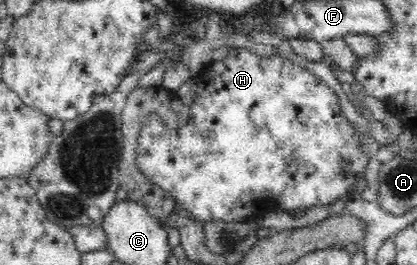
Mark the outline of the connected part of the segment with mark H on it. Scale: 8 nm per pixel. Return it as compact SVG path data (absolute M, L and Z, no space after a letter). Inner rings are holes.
M232 48L229 54L222 60L211 62L208 64L201 72L199 72L195 77L194 81L196 82L196 98L190 105L190 117L189 122L178 128L168 128L166 125L163 125L163 118L158 114L146 114L142 117L142 127L140 127L140 131L138 131L138 147L136 147L136 159L134 159L134 164L136 164L136 168L146 176L146 179L152 183L154 186L158 186L162 188L162 190L168 192L172 198L174 198L174 209L172 209L172 214L186 214L190 220L194 220L194 222L200 222L204 224L204 227L207 223L214 222L235 222L235 221L245 221L250 217L262 217L268 211L276 211L276 210L284 210L286 213L292 209L302 209L302 207L314 207L314 205L330 205L330 203L334 203L340 197L344 197L346 193L350 193L350 198L353 196L356 185L356 173L364 173L364 169L366 169L366 161L368 158L364 156L364 151L360 146L360 139L356 134L356 131L352 128L353 124L344 116L339 107L339 99L335 92L324 82L320 80L316 75L308 72L307 69L302 66L295 65L291 60L285 58L284 56L260 56L259 54L250 53L245 48Z

